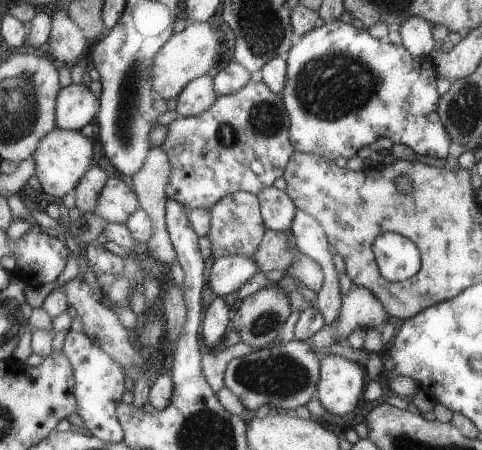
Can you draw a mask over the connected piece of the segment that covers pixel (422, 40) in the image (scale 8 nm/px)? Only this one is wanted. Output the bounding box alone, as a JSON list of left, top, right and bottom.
[399,16,434,55]

